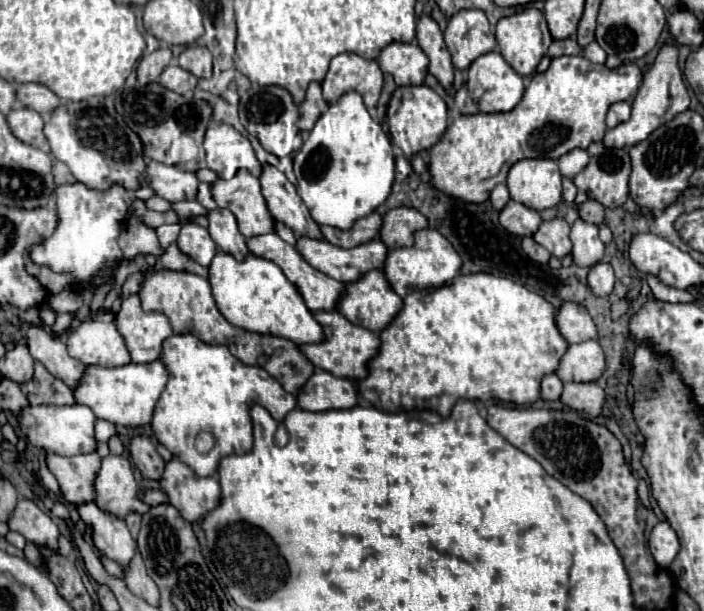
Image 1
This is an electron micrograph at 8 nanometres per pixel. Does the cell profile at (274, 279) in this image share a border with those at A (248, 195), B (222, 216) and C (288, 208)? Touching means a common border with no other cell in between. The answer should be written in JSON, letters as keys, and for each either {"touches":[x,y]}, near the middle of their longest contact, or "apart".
{"A":"apart","B":{"touches":[233,255]},"C":"apart"}

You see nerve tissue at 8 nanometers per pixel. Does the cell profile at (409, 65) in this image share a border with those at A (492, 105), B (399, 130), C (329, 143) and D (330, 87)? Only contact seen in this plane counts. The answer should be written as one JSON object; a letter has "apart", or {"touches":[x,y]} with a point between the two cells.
{"A":"apart","B":{"touches":[407,85]},"C":"apart","D":{"touches":[379,67]}}

